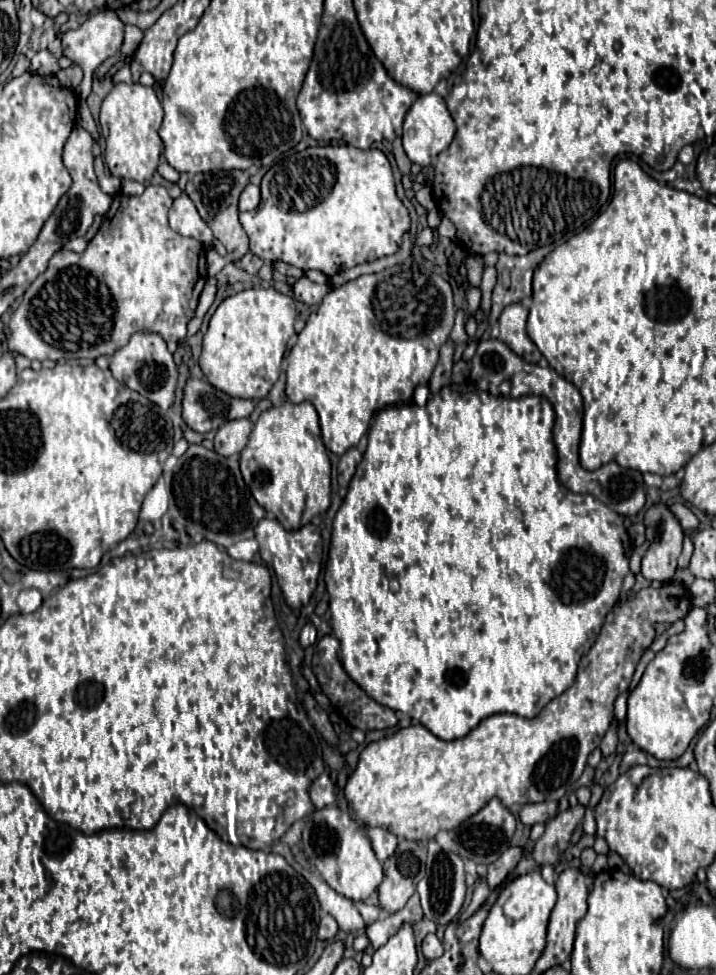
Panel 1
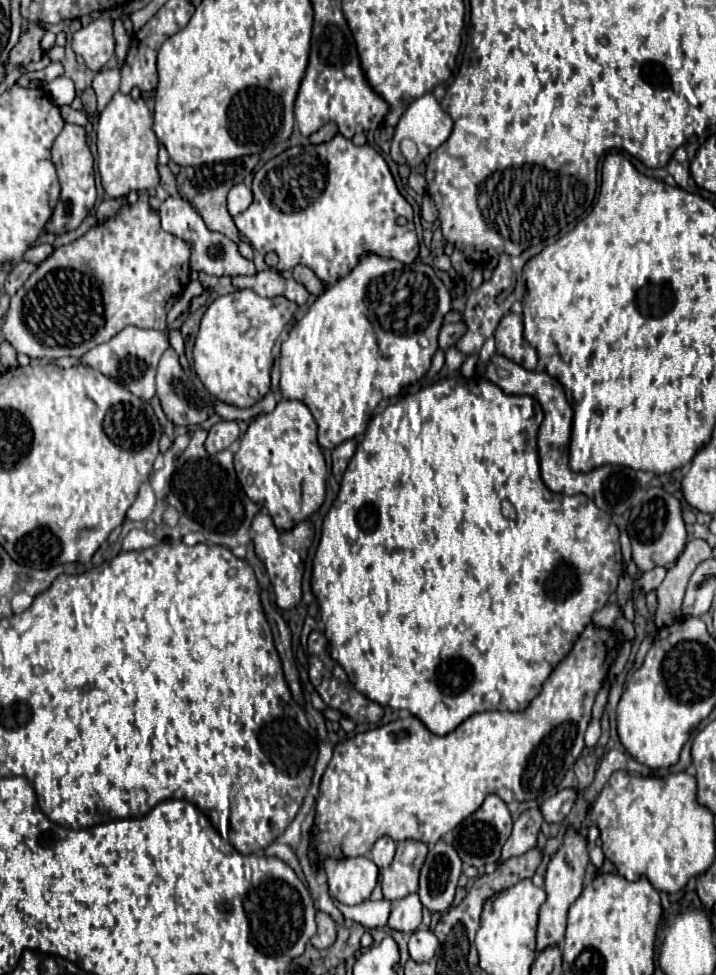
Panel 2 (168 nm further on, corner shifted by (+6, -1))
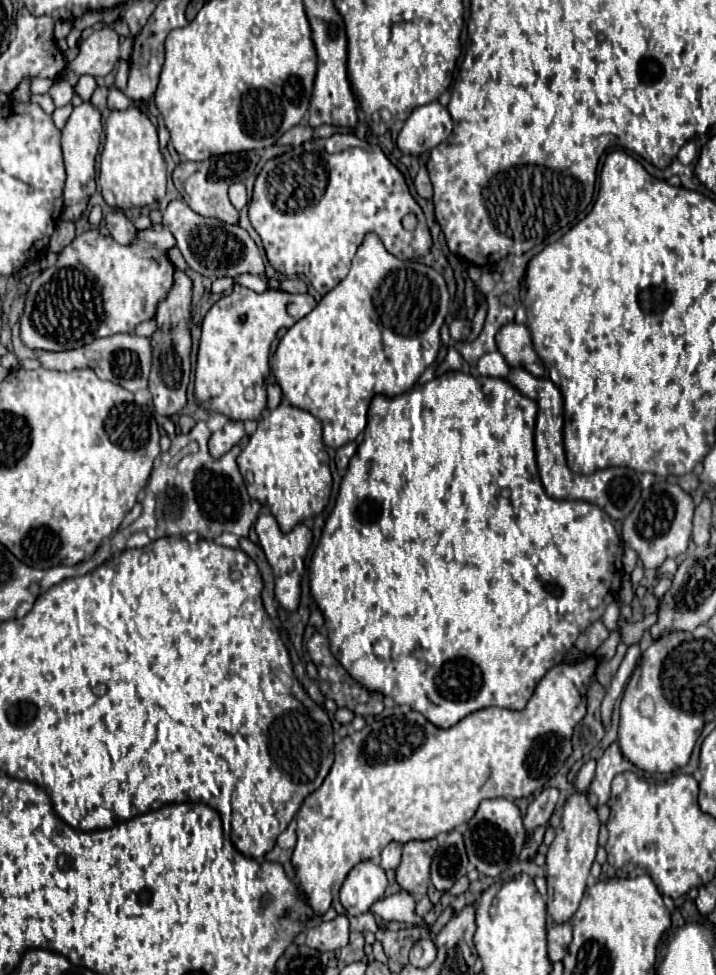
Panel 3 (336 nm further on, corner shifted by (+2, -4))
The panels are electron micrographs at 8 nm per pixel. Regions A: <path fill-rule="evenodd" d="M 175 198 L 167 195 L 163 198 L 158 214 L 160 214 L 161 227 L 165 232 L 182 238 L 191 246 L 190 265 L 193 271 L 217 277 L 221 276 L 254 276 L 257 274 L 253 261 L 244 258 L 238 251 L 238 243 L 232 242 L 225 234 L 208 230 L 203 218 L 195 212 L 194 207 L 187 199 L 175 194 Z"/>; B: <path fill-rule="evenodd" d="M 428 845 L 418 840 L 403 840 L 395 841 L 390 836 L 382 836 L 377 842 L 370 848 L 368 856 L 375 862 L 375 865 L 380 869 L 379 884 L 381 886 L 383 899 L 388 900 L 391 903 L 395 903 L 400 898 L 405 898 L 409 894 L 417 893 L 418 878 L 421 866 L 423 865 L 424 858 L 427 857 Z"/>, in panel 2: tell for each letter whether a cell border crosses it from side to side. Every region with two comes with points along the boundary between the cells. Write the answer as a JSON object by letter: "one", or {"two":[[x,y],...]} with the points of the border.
{"A":"one","B":{"two":[[396,841],[392,860],[380,869]]}}

